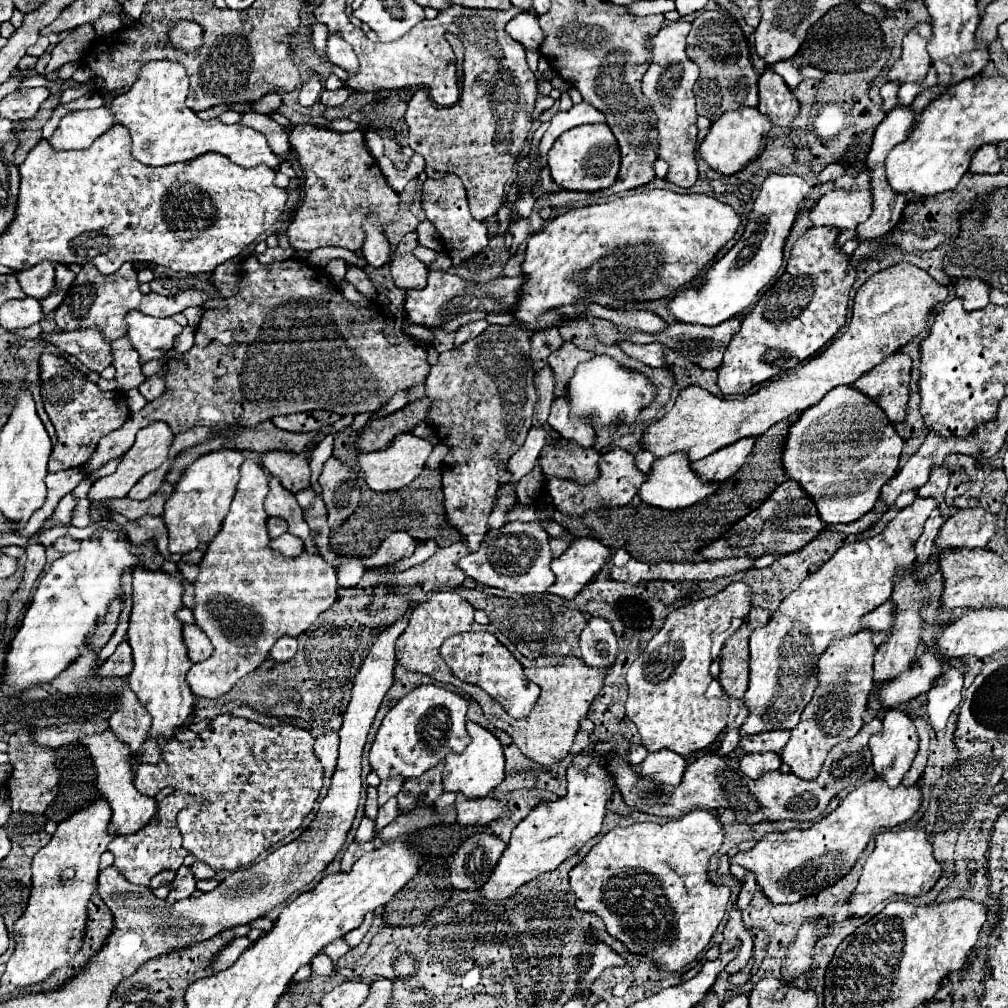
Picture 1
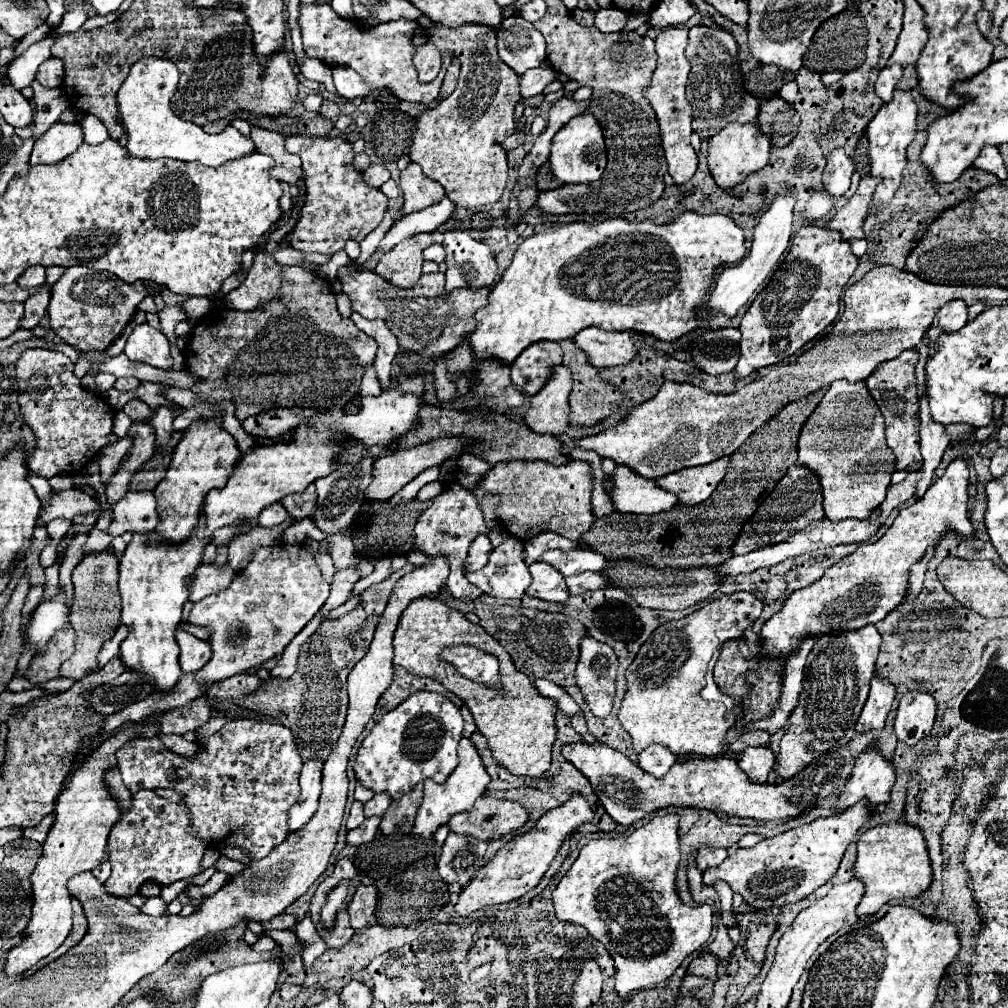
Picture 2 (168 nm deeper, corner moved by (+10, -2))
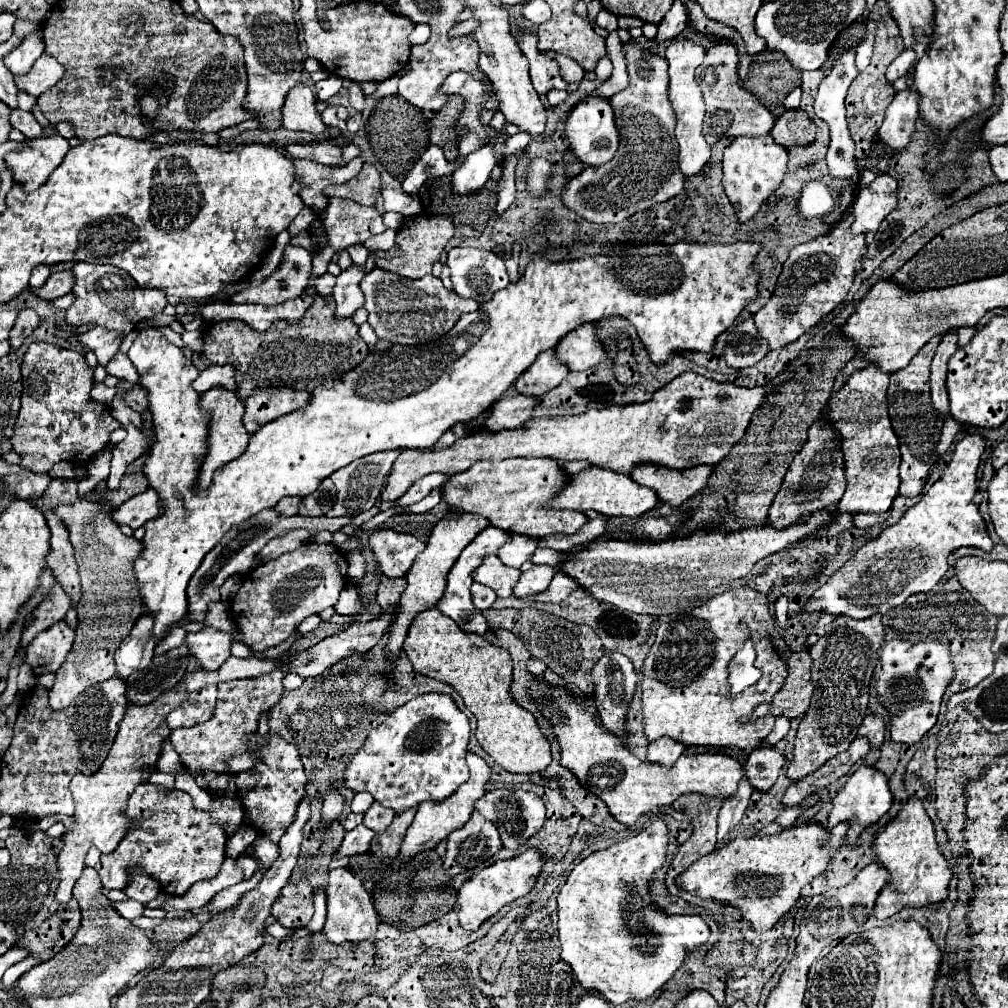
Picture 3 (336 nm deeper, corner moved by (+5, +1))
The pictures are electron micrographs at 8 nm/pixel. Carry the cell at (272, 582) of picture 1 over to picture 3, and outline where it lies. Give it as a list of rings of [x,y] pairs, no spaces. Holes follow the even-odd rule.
[[[303,544],[293,552],[287,552],[279,556],[277,560],[271,560],[267,563],[257,566],[249,574],[242,576],[241,588],[237,596],[231,600],[231,614],[235,624],[245,636],[245,644],[255,650],[263,652],[267,648],[273,648],[281,644],[285,638],[289,638],[297,624],[305,620],[311,614],[319,614],[321,610],[335,606],[339,600],[339,592],[347,584],[347,558],[341,554],[341,550],[335,544]]]

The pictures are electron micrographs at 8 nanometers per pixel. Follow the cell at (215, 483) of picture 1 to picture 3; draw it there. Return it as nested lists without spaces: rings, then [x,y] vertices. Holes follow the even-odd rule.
[[[215,386],[207,392],[201,394],[201,408],[205,412],[211,412],[211,422],[209,422],[209,450],[207,450],[207,456],[205,456],[205,462],[201,464],[201,472],[199,472],[199,486],[197,488],[207,488],[211,484],[211,478],[213,478],[213,472],[217,468],[221,468],[223,464],[231,462],[233,458],[239,458],[247,444],[249,444],[249,434],[243,426],[243,412],[245,412],[245,406],[243,402],[237,398],[235,392],[223,388],[223,386]]]

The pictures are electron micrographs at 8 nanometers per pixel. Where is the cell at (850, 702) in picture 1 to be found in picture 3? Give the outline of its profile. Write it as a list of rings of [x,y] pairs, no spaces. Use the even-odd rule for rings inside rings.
[[[881,614],[863,620],[837,616],[825,630],[827,634],[809,648],[813,658],[815,690],[811,696],[811,706],[805,712],[795,736],[795,756],[787,766],[787,778],[791,780],[805,778],[851,746],[857,736],[857,728],[867,714],[869,682],[875,670],[875,662],[879,660],[879,648],[885,640]]]

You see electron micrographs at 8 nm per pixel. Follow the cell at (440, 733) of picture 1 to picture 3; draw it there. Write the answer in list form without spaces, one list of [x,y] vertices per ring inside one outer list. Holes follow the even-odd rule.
[[[423,694],[421,698],[413,698],[413,702],[397,708],[383,724],[367,734],[367,740],[351,756],[347,768],[343,770],[343,782],[353,792],[369,792],[379,804],[393,808],[395,814],[401,814],[427,800],[443,802],[469,778],[469,768],[465,762],[467,742],[469,720],[457,708],[453,698],[447,694]]]

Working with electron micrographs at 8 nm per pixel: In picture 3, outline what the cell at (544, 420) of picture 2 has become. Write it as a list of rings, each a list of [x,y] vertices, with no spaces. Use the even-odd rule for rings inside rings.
[[[503,396],[497,404],[493,404],[483,428],[487,432],[501,432],[513,430],[523,426],[527,420],[533,418],[535,398],[529,396]]]

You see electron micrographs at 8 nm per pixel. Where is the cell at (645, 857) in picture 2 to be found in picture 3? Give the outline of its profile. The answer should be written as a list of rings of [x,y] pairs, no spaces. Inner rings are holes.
[[[661,818],[653,820],[637,836],[599,850],[581,860],[569,874],[559,892],[559,942],[561,958],[571,966],[581,986],[589,992],[599,992],[611,1004],[627,1000],[645,1000],[653,996],[683,964],[687,952],[707,944],[711,930],[701,916],[667,916],[653,906],[647,894],[647,884],[657,868],[667,858],[667,826]]]

